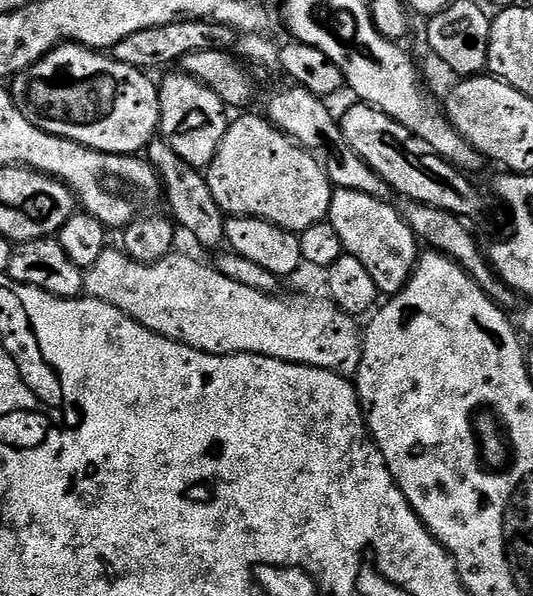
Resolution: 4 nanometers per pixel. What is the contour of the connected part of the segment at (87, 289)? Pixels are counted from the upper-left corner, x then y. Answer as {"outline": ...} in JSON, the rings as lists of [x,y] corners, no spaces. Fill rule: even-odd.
{"outline":[[[109,247],[94,267],[84,274],[84,293],[87,296],[118,307],[130,319],[142,323],[150,331],[194,347],[203,353],[228,357],[231,353],[257,353],[295,365],[309,365],[315,369],[330,369],[341,375],[355,374],[362,359],[362,329],[357,318],[343,313],[331,300],[320,297],[280,297],[276,293],[263,293],[254,287],[242,287],[234,279],[226,279],[211,264],[203,265],[192,257],[183,257],[180,251],[147,265],[130,259],[119,248]]]}

